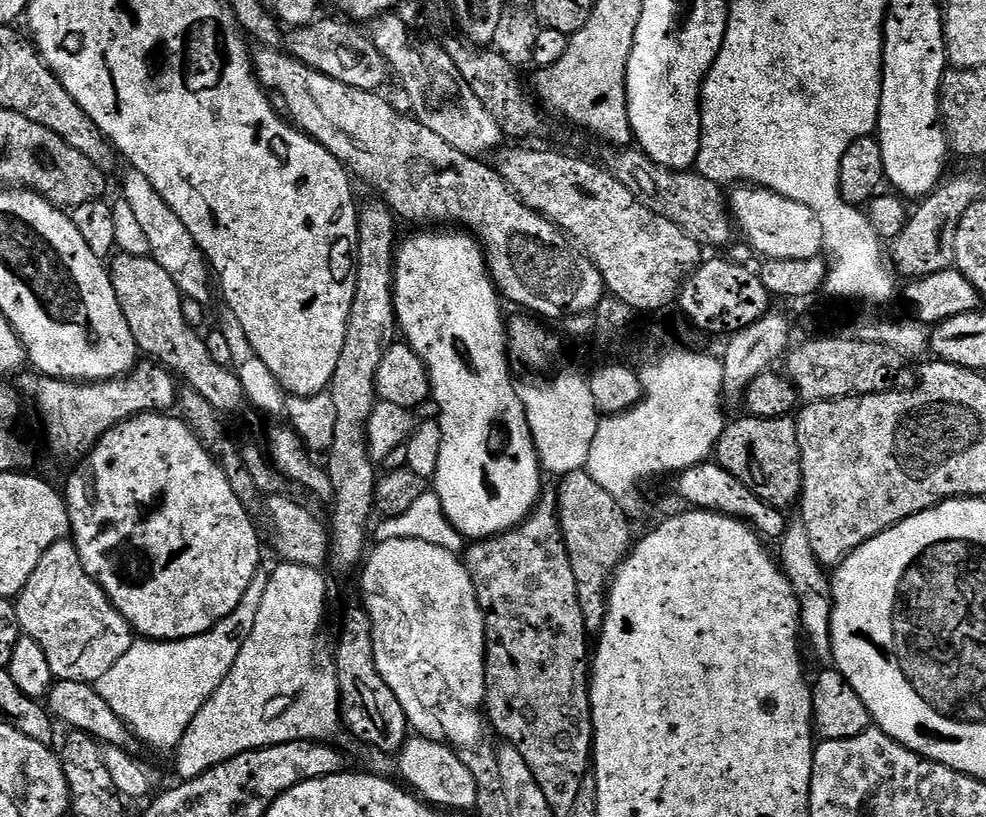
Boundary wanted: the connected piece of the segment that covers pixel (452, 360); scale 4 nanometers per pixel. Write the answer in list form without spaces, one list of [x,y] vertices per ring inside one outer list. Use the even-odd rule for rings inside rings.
[[[416,230],[413,236],[408,236],[399,241],[396,249],[396,273],[394,274],[394,282],[392,283],[392,293],[394,294],[394,310],[396,311],[396,327],[399,335],[410,345],[416,357],[421,360],[425,368],[428,370],[428,382],[430,385],[430,396],[434,401],[436,399],[436,408],[440,411],[438,415],[438,423],[442,430],[442,450],[440,451],[440,457],[438,458],[438,470],[434,477],[434,493],[441,500],[442,510],[445,512],[446,518],[453,524],[453,526],[461,533],[463,539],[468,542],[479,542],[481,540],[490,540],[493,536],[502,536],[512,531],[513,528],[520,527],[521,524],[527,520],[536,503],[540,501],[542,495],[542,487],[540,488],[540,476],[542,477],[542,469],[540,467],[539,454],[536,452],[534,438],[531,437],[530,426],[527,425],[526,410],[523,409],[523,404],[519,400],[519,394],[517,392],[517,385],[512,385],[512,372],[508,369],[510,365],[510,353],[508,350],[508,341],[506,339],[506,320],[500,317],[500,304],[502,305],[502,297],[496,290],[496,283],[492,280],[492,274],[488,271],[488,262],[484,258],[484,249],[480,246],[480,241],[475,236],[469,234],[464,230]]]

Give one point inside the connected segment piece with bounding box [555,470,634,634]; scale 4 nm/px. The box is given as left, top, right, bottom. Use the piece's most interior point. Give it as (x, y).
(595, 526)

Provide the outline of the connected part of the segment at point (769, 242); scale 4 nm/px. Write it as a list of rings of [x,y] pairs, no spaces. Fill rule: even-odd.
[[[736,186],[731,189],[730,216],[735,227],[748,239],[754,251],[764,258],[779,260],[805,260],[824,252],[822,222],[806,206],[790,198],[782,198],[770,188]]]

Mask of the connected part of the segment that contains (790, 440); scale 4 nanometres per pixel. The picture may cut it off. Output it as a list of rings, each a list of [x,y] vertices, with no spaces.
[[[745,415],[744,420],[736,420],[725,427],[724,433],[718,438],[714,453],[715,463],[726,469],[734,478],[738,478],[749,487],[758,499],[781,510],[795,505],[800,499],[802,490],[802,466],[800,465],[800,451],[798,450],[798,434],[795,419],[783,416],[763,420],[757,416]]]

